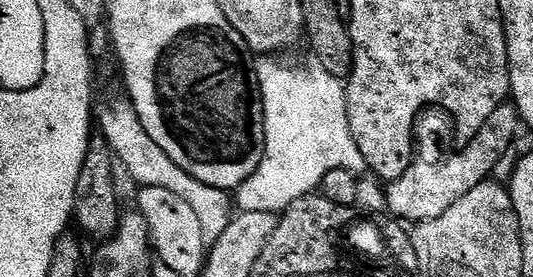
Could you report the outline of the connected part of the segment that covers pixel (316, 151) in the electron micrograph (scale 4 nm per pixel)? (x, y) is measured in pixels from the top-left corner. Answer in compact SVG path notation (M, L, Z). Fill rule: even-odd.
M264 57L256 66L260 98L263 101L264 153L254 175L236 191L236 205L243 213L282 213L293 202L313 194L319 188L321 179L330 171L350 170L360 175L366 169L364 156L358 151L353 132L350 131L347 88L343 80L330 74L315 61L309 65L284 65L276 60L274 57Z

